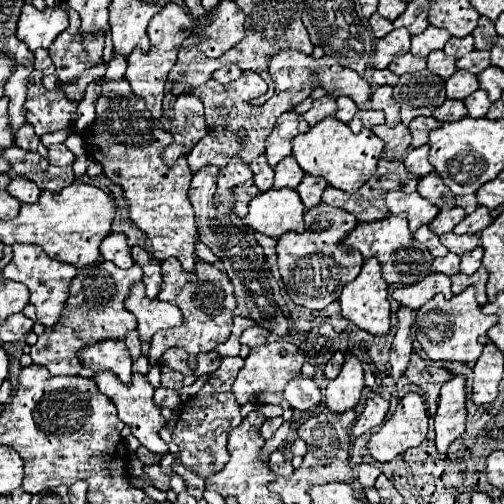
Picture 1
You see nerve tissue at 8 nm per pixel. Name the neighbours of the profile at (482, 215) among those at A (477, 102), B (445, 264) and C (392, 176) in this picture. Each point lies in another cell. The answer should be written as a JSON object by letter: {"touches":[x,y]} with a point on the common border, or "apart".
{"A":"apart","B":"apart","C":"apart"}

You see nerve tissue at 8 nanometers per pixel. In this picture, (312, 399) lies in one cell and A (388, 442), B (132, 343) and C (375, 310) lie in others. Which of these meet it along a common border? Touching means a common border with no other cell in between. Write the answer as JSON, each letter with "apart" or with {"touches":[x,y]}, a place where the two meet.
{"A":"apart","B":"apart","C":"apart"}

